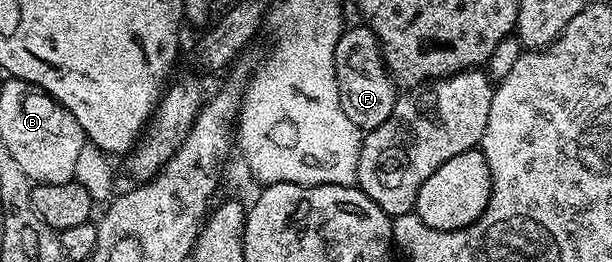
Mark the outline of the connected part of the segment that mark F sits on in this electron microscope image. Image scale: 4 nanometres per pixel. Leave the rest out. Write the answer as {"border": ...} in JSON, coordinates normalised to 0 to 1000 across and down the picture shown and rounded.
{"border":[[[593,92],[570,95],[546,183],[546,260],[559,427],[565,427],[565,443],[590,504],[618,489],[618,473],[631,462],[644,412],[650,332],[627,248],[614,126]]]}

